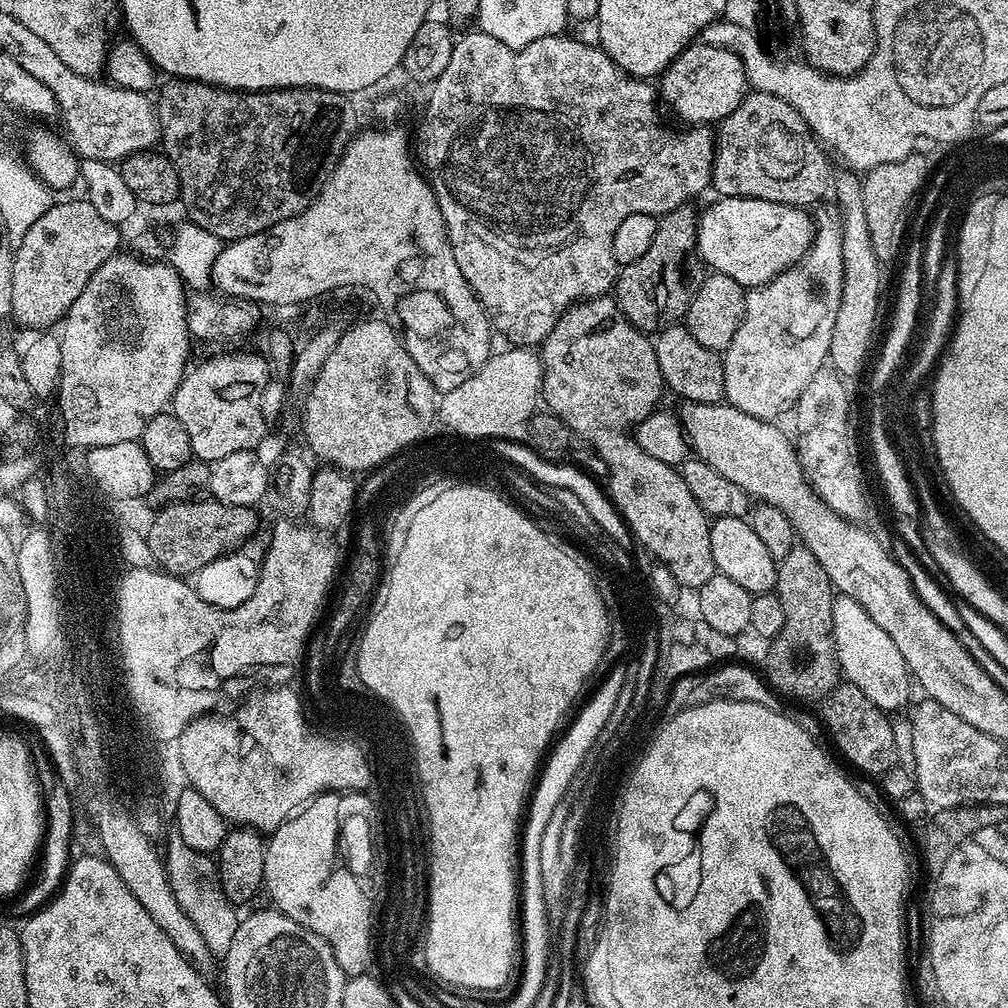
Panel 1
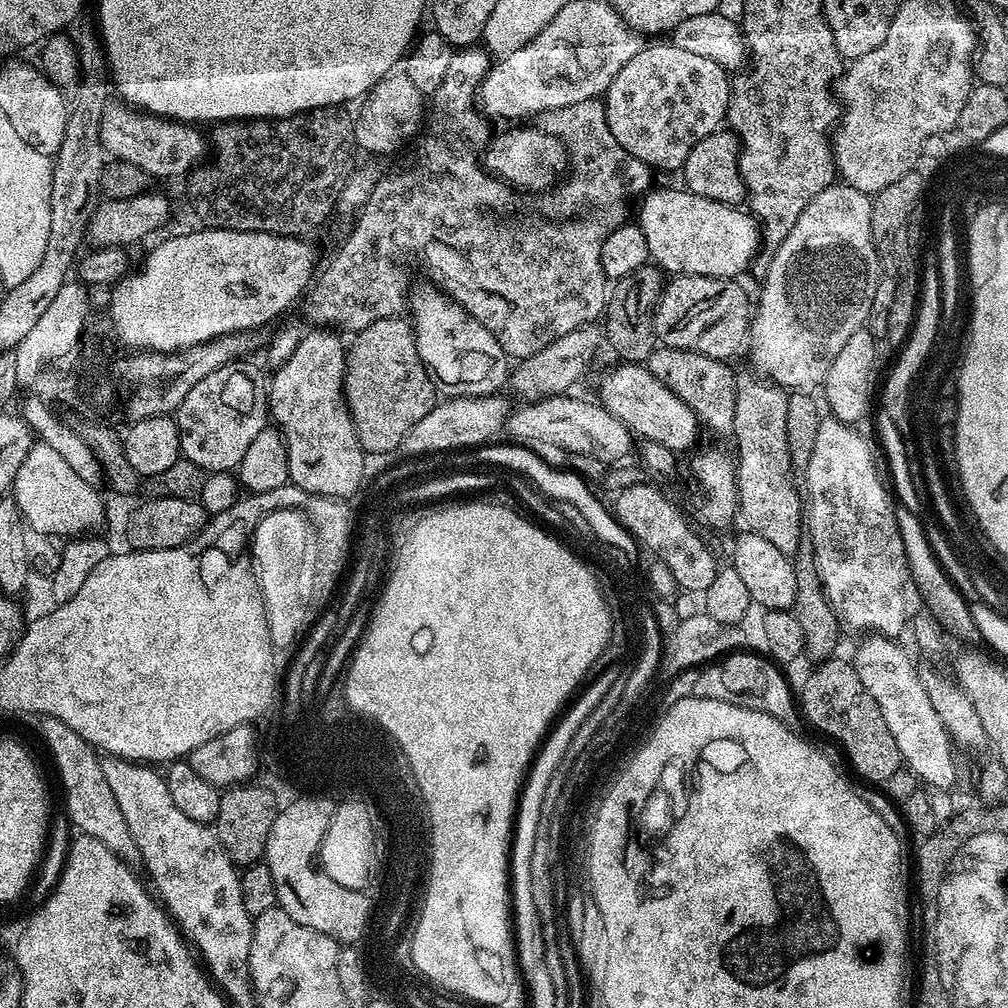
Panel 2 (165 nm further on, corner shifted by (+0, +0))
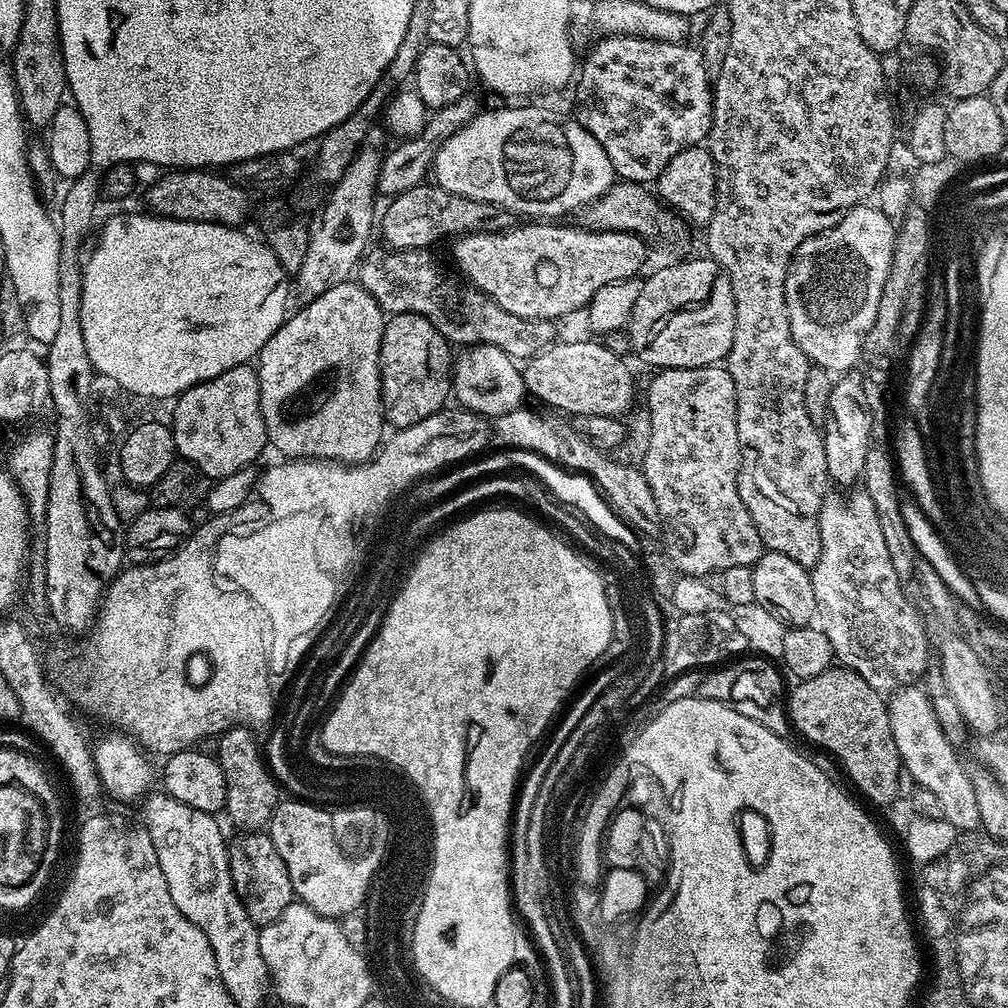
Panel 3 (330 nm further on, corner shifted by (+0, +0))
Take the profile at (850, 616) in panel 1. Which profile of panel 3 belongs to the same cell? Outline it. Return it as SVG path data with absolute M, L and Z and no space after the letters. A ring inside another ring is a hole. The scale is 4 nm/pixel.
M905 685L889 697L887 705L891 714L890 730L894 730L894 746L898 746L902 767L914 774L919 787L930 790L939 799L944 820L950 826L961 833L977 831L981 825L971 775L964 773L960 756L952 749L953 741L939 725L931 697L917 685Z

